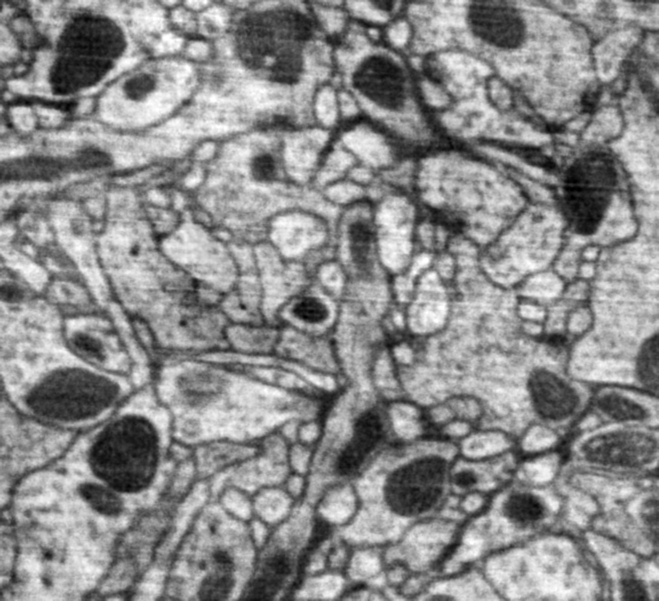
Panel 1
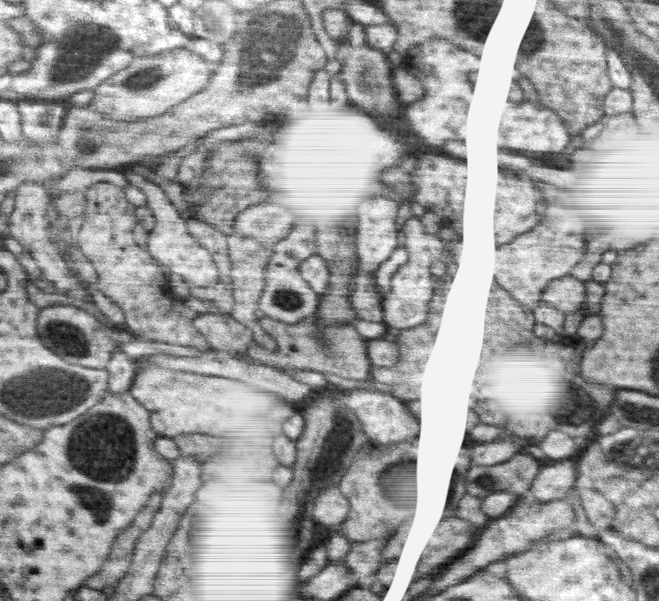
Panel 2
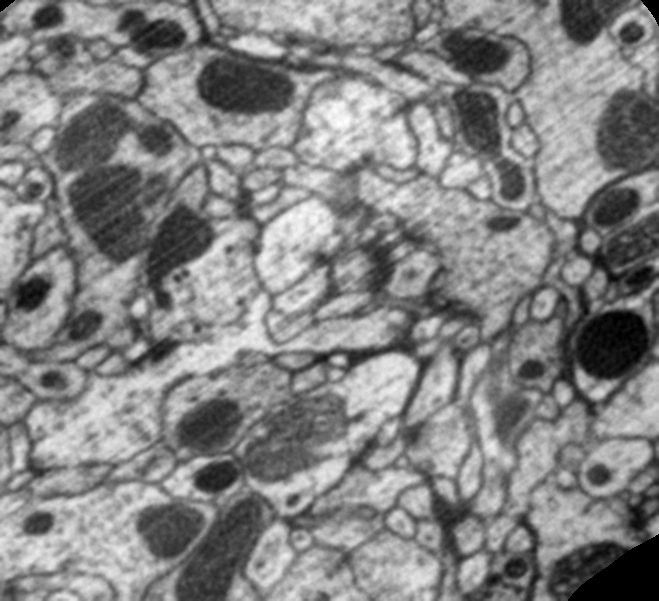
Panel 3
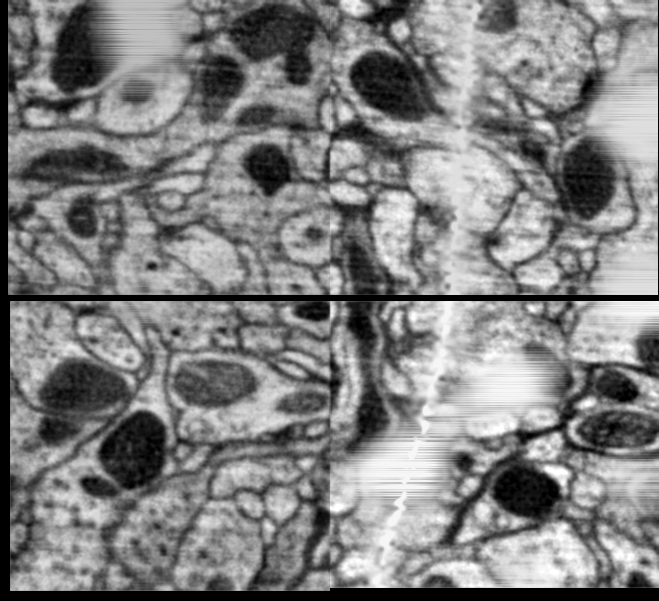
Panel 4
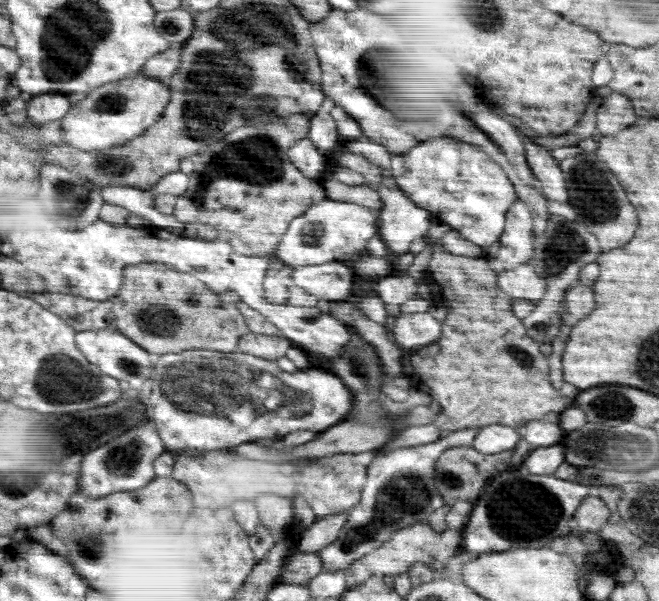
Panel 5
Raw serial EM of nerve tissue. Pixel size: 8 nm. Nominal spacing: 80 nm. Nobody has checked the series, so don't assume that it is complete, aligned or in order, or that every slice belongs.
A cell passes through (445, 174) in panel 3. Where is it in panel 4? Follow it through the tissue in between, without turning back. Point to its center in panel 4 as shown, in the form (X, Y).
(543, 274)

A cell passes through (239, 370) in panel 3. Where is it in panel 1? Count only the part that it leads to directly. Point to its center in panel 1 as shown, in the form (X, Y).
(147, 285)

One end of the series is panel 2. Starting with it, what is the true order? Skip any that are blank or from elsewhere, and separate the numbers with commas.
2, 1, 4, 5, 3

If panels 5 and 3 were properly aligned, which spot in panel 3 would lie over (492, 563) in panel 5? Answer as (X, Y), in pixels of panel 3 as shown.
(621, 403)

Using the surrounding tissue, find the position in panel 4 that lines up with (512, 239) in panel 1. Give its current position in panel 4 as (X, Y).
(512, 226)

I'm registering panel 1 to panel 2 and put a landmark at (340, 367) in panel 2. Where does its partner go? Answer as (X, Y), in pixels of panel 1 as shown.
(365, 373)

